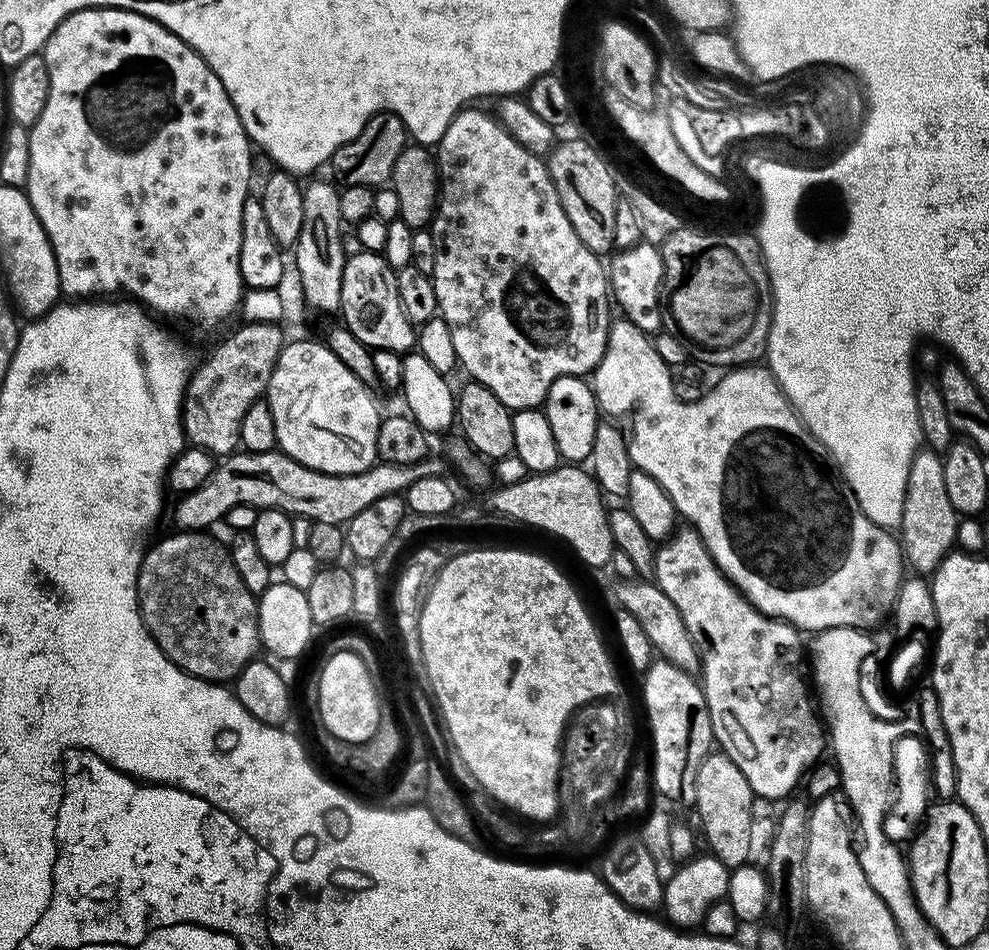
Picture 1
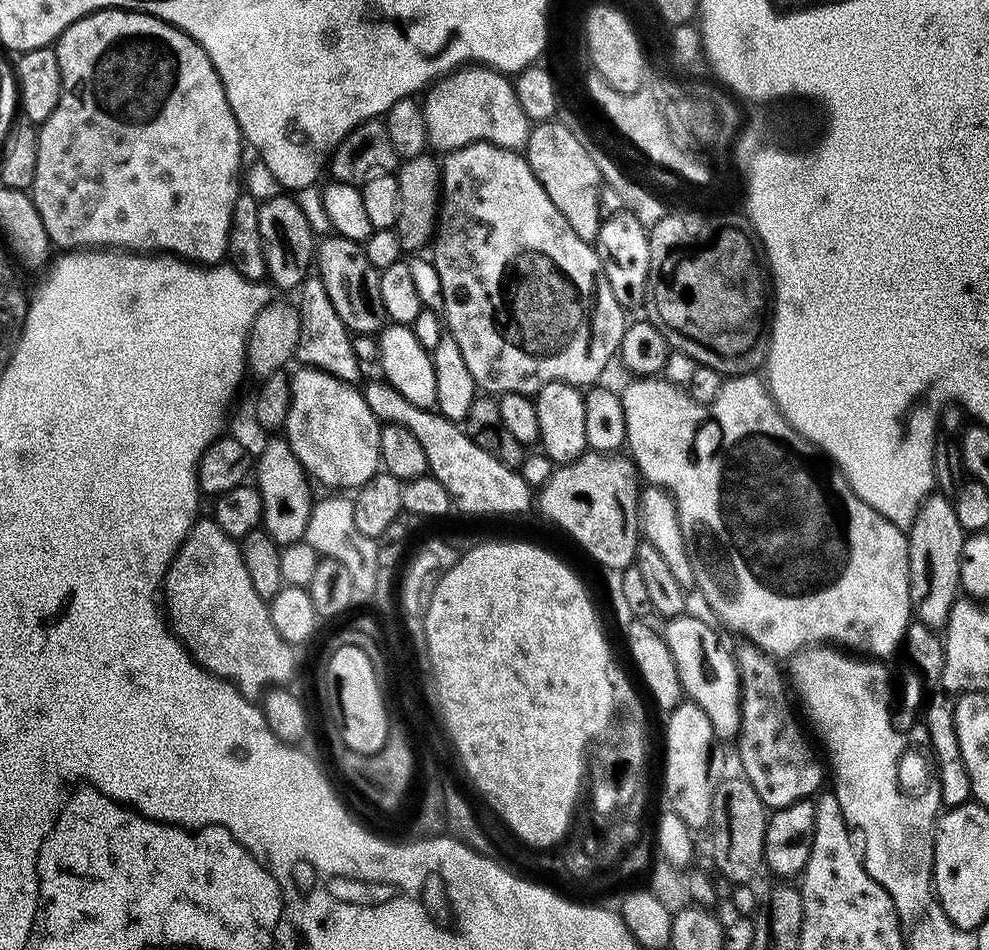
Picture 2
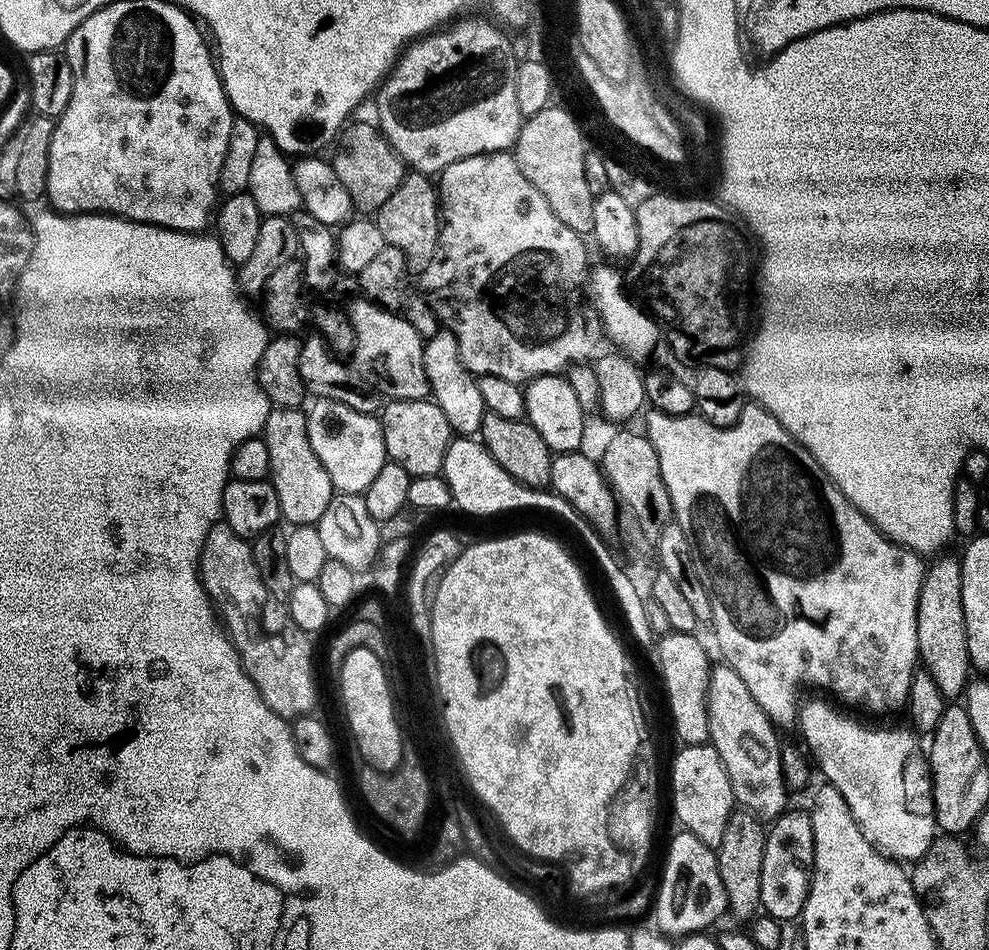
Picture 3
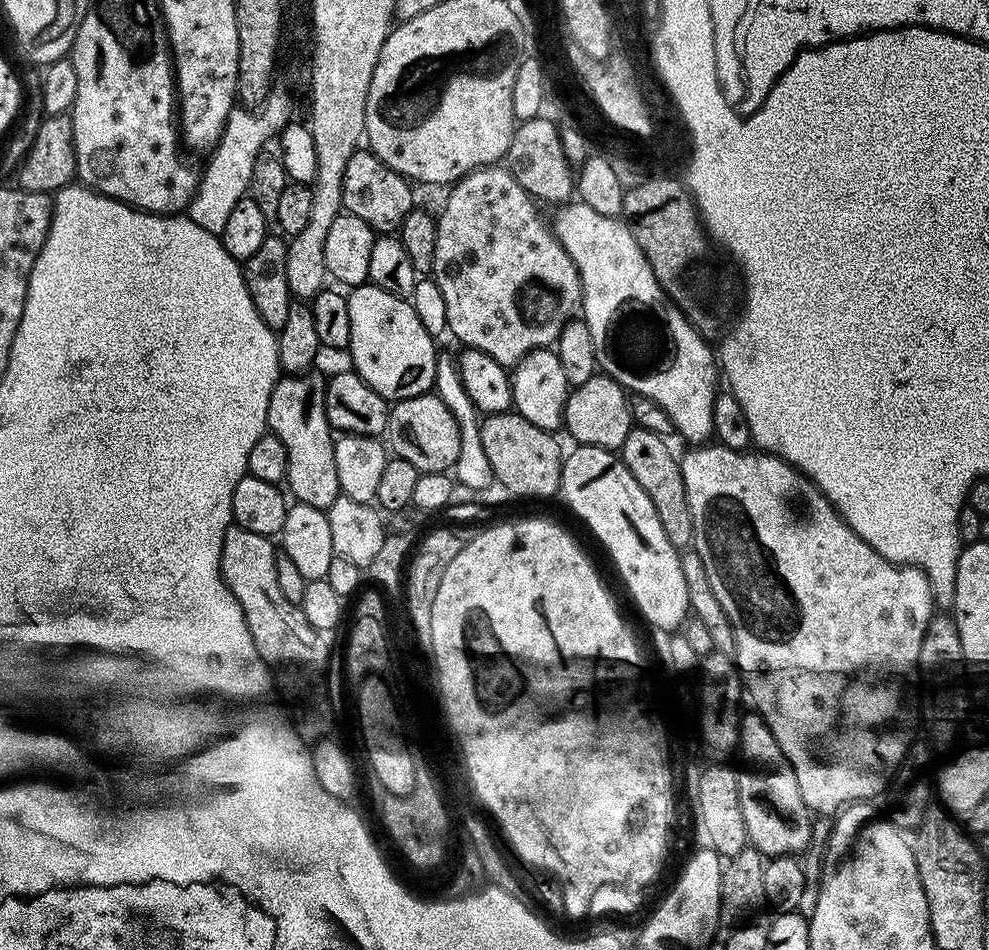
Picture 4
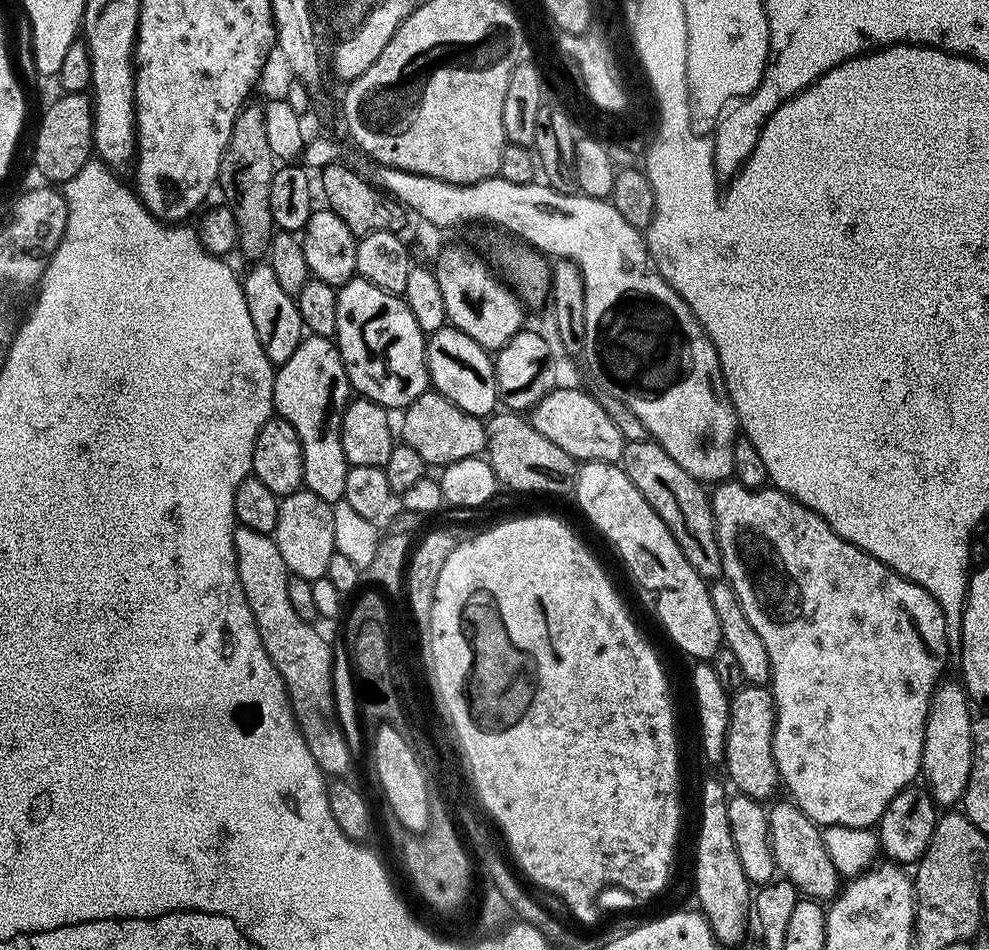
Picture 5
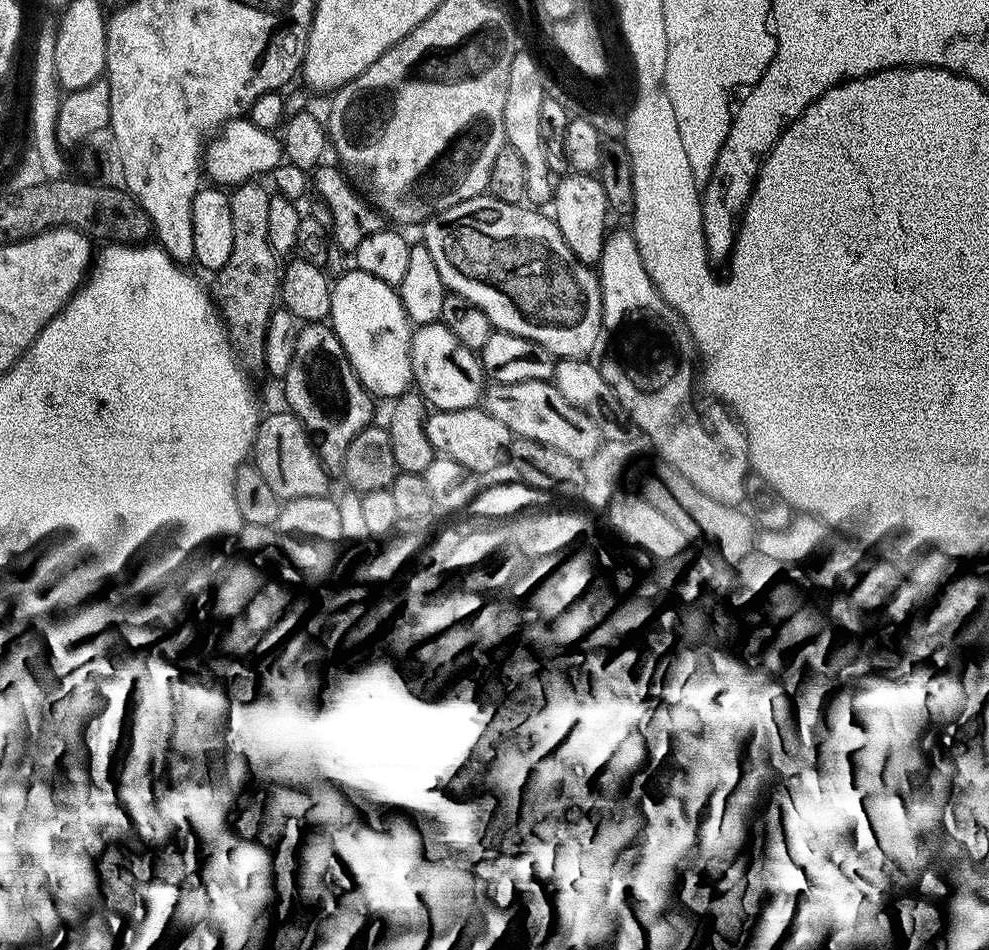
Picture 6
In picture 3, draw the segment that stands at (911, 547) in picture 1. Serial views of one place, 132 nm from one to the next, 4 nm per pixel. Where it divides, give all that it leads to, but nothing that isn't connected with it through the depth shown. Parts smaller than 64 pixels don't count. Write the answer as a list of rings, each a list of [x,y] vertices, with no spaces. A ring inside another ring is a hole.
[[[954,555],[935,557],[933,564],[927,565],[922,590],[918,594],[918,660],[922,668],[938,682],[938,690],[945,698],[956,698],[965,691],[966,683],[970,678],[970,661],[966,646],[966,618],[962,614],[962,578],[960,577],[960,561]]]

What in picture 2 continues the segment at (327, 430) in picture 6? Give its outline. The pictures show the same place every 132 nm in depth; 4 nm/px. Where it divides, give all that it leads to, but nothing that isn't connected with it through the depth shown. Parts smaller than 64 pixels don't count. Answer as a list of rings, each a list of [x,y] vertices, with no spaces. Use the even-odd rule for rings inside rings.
[[[272,438],[269,440],[272,441],[261,450],[260,460],[258,456],[254,464],[254,484],[259,488],[264,503],[262,527],[270,534],[270,538],[274,538],[276,544],[281,546],[296,544],[304,539],[306,526],[310,522],[312,513],[314,496],[308,493],[310,477],[300,465],[300,459],[292,453],[287,439]]]

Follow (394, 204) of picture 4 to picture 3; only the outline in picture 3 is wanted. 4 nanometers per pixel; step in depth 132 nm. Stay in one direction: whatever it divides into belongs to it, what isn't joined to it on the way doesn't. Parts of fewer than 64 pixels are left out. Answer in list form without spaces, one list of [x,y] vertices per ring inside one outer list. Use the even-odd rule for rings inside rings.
[[[360,120],[349,122],[341,127],[335,141],[336,153],[330,156],[331,164],[339,181],[346,186],[346,191],[352,199],[353,209],[364,214],[374,214],[398,190],[402,178],[406,174],[404,159],[390,146],[390,142],[375,123],[367,124]]]

